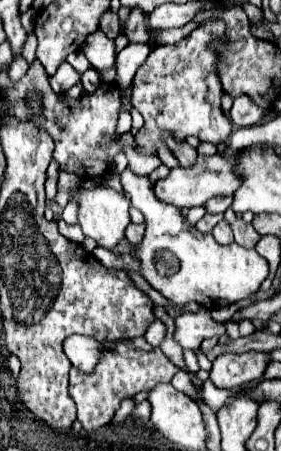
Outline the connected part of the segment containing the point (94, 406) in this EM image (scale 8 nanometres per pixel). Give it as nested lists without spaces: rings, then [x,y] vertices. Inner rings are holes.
[[[116,341],[116,349],[104,351],[92,373],[82,373],[76,367],[70,371],[70,395],[78,407],[78,421],[86,431],[96,431],[112,421],[122,399],[132,397],[138,391],[150,391],[158,383],[170,383],[176,373],[178,367],[172,365],[160,349],[144,353],[140,349],[128,349],[122,341]]]

